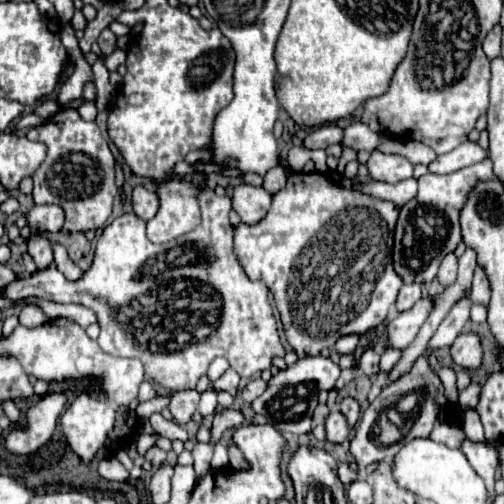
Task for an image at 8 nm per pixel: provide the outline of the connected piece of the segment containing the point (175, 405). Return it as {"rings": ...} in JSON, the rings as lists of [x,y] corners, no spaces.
{"rings":[[[184,390],[184,392],[172,394],[172,402],[168,408],[170,408],[174,420],[178,424],[188,424],[192,420],[194,412],[198,410],[198,400],[200,400],[200,394],[196,390]]]}

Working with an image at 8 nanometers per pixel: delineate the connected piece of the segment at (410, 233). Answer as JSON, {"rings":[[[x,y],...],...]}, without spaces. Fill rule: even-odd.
{"rings":[[[486,158],[480,164],[462,168],[452,174],[440,176],[428,172],[426,176],[418,178],[418,196],[400,208],[392,250],[394,268],[404,282],[430,282],[436,276],[440,260],[448,252],[454,252],[458,242],[462,240],[458,214],[466,200],[468,190],[476,180],[488,180],[492,176],[494,176],[492,162]]]}

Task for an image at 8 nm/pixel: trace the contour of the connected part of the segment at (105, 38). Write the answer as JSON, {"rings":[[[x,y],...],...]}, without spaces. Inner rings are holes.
{"rings":[[[110,28],[104,29],[100,36],[97,39],[98,45],[100,46],[100,49],[103,54],[110,55],[115,51],[117,37],[115,34],[110,30]]]}

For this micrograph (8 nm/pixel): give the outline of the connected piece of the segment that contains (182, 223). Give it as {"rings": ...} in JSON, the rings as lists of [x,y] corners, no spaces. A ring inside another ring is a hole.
{"rings":[[[164,182],[158,190],[160,210],[146,224],[150,242],[170,242],[200,224],[198,192],[200,190],[192,182]]]}

